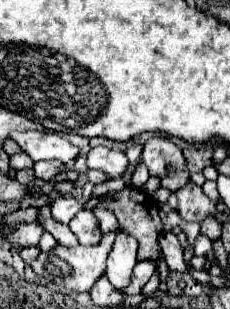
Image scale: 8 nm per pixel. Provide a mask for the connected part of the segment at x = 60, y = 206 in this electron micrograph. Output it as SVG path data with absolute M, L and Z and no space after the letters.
M67 195L67 197L57 199L57 201L51 205L51 217L53 217L55 221L63 223L63 225L69 225L69 221L71 221L71 219L75 217L75 213L79 213L81 209L83 209L83 205L81 205L75 197Z

